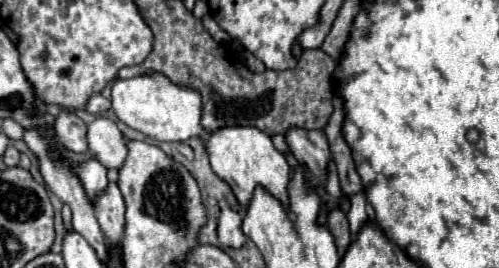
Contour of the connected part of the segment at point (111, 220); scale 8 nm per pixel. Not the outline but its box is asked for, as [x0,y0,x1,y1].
[95,183,125,245]

